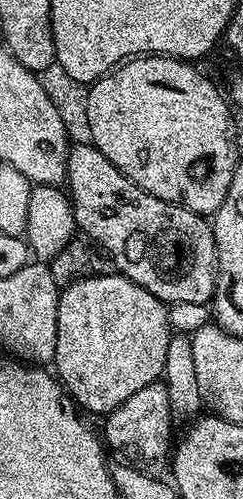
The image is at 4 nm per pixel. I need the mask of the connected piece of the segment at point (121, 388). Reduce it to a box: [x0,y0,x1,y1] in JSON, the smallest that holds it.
[52,273,172,417]

